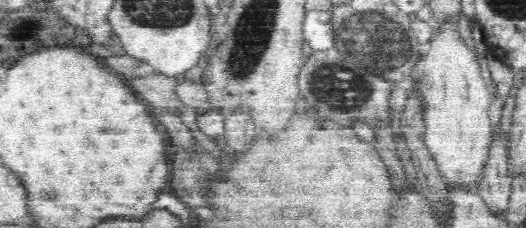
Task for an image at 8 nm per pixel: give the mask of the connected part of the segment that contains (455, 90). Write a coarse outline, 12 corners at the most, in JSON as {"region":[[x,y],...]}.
{"region":[[453,23],[413,68],[450,189],[478,194],[490,100]]}

